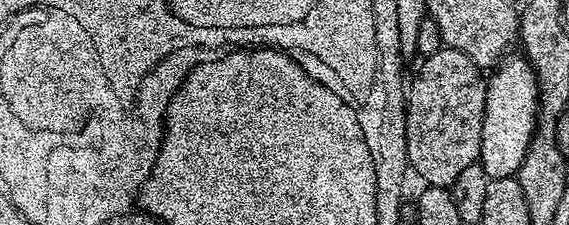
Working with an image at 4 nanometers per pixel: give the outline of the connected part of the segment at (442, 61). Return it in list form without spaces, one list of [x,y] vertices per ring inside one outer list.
[[[438,49],[421,64],[418,74],[409,78],[406,95],[408,165],[423,176],[427,186],[449,187],[464,167],[482,156],[487,78],[468,55],[455,49]]]

